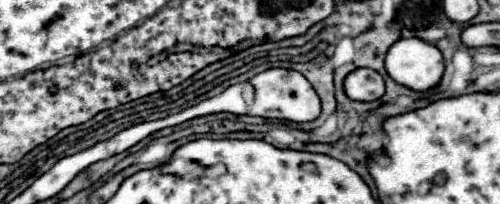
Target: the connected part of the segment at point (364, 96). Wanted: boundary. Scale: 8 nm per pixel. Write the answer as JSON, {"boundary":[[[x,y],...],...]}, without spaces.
{"boundary":[[[355,69],[345,79],[345,93],[353,101],[377,101],[385,93],[385,83],[373,69]]]}

